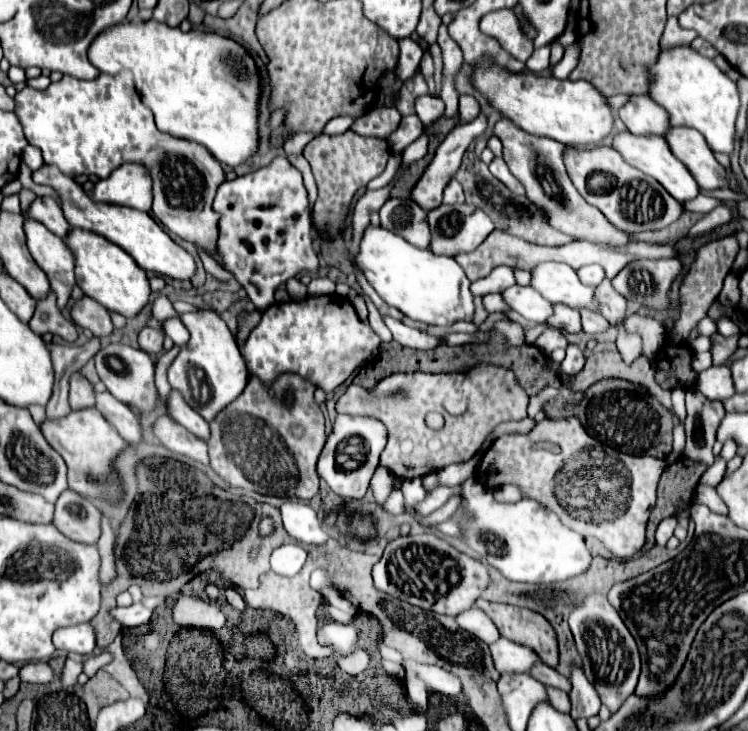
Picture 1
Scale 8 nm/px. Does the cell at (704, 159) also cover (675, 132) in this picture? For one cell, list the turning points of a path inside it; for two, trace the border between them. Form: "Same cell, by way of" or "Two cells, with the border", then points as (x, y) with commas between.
Same cell, by way of (691, 146)

